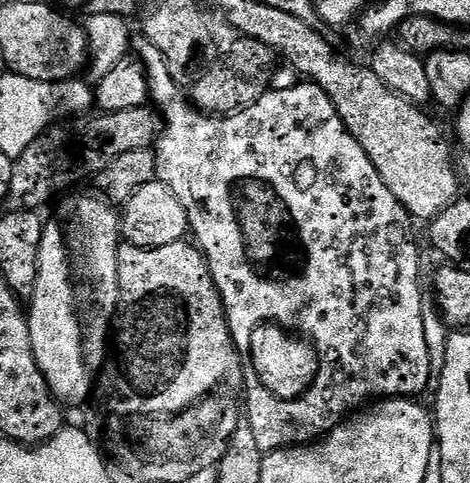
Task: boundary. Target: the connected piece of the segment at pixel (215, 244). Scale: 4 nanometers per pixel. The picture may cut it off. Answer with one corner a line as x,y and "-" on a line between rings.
144,36
134,37
131,42
131,50
134,55
145,65
145,75
149,81
149,96
159,111
159,118
163,125
160,127
155,143
157,155
157,177
156,181
164,186
169,186
183,204
183,208
189,217
189,229
196,245
199,247
205,259
209,262
209,271
217,285
217,291
221,294
221,303
225,305
225,314
229,318
229,330
233,334
233,341
241,344
266,324
280,327
286,332
296,332
304,336
315,347
320,357
320,374
308,391
297,401
278,401
277,410
281,415
277,422
269,414
264,414
265,406
257,394
250,393
247,398
247,424
251,432
255,432
255,444
259,444
262,452
270,452
282,449
285,440
295,435
299,430
325,430
332,429
346,410
365,402
368,398
381,398
384,396
417,396
417,393
428,384
431,378
431,360
428,356
427,339
424,336
423,310
427,306
426,300
421,299
421,285
423,279
420,272
419,241
413,235
414,219
409,213
391,196
391,188
383,184
379,172
375,172
375,164
363,152
359,140
347,132
343,120
339,120
339,112
335,104
323,92
323,88
312,80
302,81
300,84
287,88
286,90
275,90
270,88
265,95
251,108
241,111
240,114
213,117
202,114
188,97
181,95
177,87
175,72
167,64
163,52
151,44
151,40

